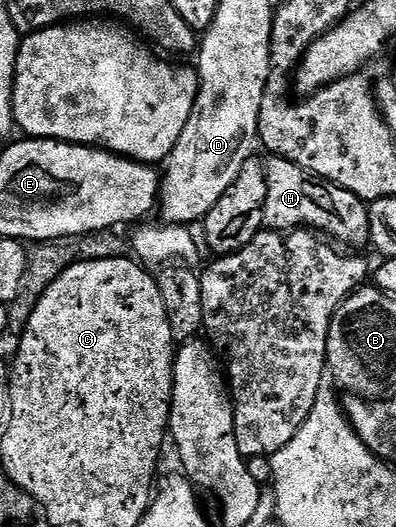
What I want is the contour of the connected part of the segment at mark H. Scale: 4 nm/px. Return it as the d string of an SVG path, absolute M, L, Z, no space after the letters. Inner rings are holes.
M271 157L269 161L265 163L268 196L262 220L271 231L289 232L305 228L354 252L362 252L370 246L370 211L367 203L352 192L309 174L304 168L292 164L292 160Z

